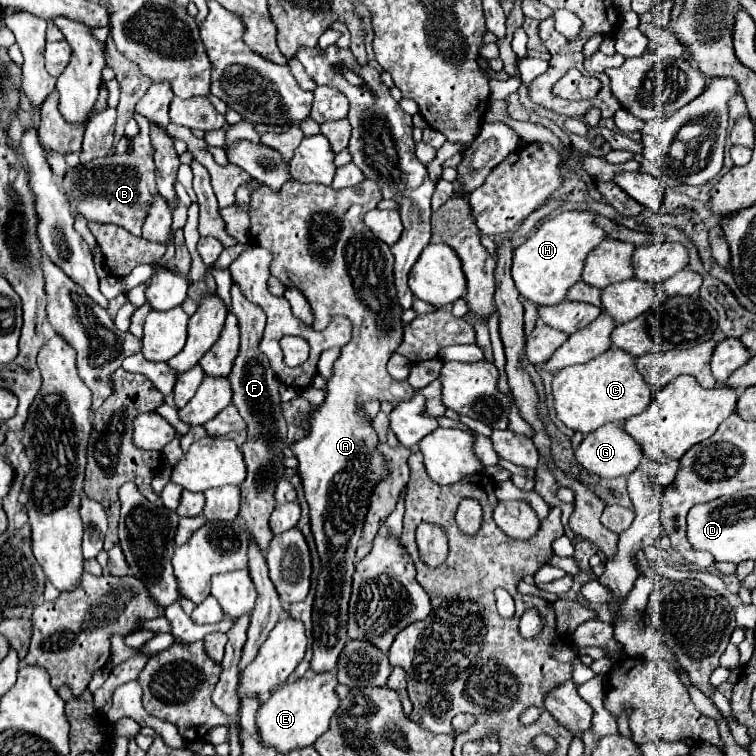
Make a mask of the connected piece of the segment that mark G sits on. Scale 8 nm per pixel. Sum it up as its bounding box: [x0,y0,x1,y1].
[574,423,644,477]

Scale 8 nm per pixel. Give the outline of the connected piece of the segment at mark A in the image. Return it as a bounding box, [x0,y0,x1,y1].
[250,179,416,671]

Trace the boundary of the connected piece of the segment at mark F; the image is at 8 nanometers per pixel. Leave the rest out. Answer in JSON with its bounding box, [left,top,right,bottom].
[230,281,286,553]

